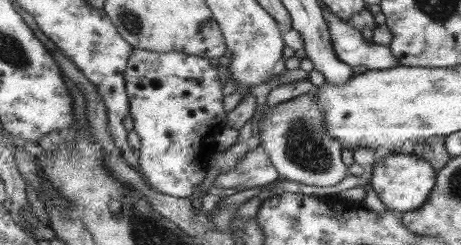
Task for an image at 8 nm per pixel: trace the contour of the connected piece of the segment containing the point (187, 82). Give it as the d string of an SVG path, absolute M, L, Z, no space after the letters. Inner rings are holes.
M132 48L122 77L129 116L140 143L139 170L145 175L146 183L158 193L189 198L196 193L194 188L203 180L208 160L216 151L215 135L224 123L223 75L216 70L214 62L203 57L182 52L149 52Z

